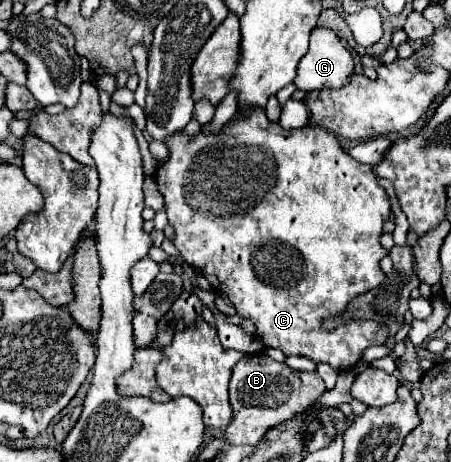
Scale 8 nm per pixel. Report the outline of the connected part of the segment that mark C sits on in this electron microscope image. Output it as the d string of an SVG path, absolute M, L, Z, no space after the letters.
M263 110L245 112L245 120L235 120L229 128L223 128L215 136L197 134L197 138L191 138L187 142L187 136L181 132L181 134L167 138L165 144L169 146L171 156L165 164L161 164L157 168L155 180L157 180L159 192L165 198L165 210L167 210L169 224L175 230L173 244L177 246L179 254L183 256L183 260L189 266L193 264L195 268L201 270L201 274L209 280L215 294L225 294L233 302L237 314L241 318L249 318L257 326L257 336L261 338L263 346L279 348L285 356L311 358L315 364L325 362L325 364L331 364L335 370L345 372L361 360L361 352L365 348L369 348L373 344L385 344L387 328L378 322L353 320L353 322L339 326L335 330L325 330L319 324L327 316L341 314L351 298L355 298L357 294L363 294L371 288L377 288L385 278L379 262L381 262L381 258L387 256L387 250L381 246L379 238L383 234L383 224L391 218L391 200L389 200L387 192L377 184L377 178L373 174L373 166L361 164L361 162L353 160L349 154L345 154L341 150L341 144L337 142L337 138L331 132L325 132L319 126L305 126L299 130L283 130L279 124L269 124Z

